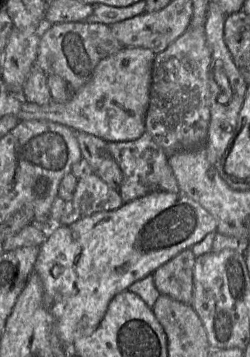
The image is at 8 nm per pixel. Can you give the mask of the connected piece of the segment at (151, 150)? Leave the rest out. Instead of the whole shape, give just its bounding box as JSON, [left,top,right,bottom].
[108,131,180,203]

